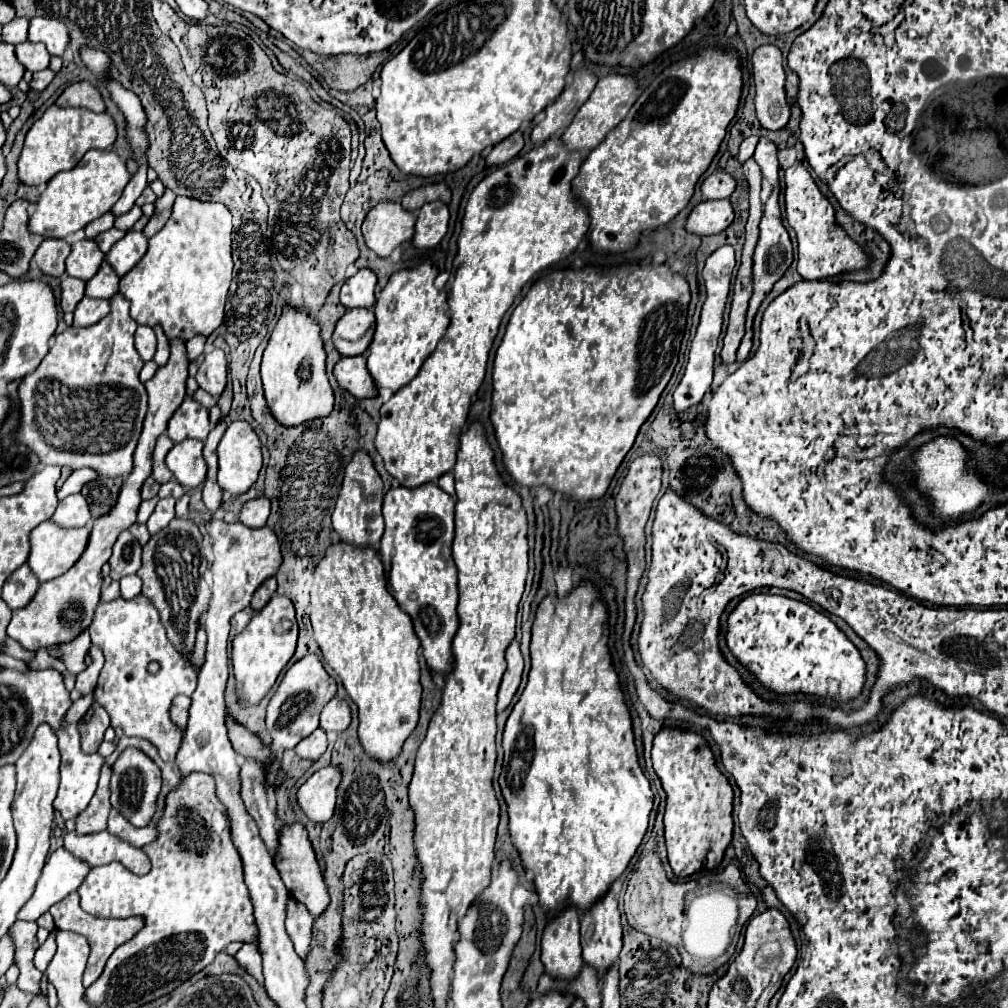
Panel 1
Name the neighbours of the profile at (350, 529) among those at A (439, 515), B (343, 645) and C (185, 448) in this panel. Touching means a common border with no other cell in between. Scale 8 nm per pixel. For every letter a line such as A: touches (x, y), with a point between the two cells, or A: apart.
A: touches (383, 521)
B: touches (355, 545)
C: apart

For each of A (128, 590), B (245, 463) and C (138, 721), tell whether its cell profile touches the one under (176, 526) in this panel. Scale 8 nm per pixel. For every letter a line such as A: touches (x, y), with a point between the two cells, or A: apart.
A: touches (141, 582)
B: apart
C: touches (162, 624)

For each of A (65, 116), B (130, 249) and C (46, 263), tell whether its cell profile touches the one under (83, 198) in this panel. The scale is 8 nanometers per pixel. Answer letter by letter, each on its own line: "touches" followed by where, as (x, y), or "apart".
A: touches (77, 163)
B: apart
C: touches (54, 237)

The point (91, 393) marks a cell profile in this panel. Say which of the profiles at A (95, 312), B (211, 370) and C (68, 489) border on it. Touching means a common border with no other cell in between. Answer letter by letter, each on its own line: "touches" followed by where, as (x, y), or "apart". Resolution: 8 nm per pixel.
A: touches (98, 320)
B: apart
C: touches (90, 467)

